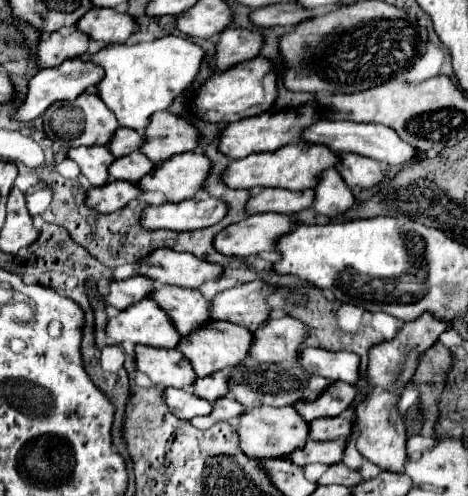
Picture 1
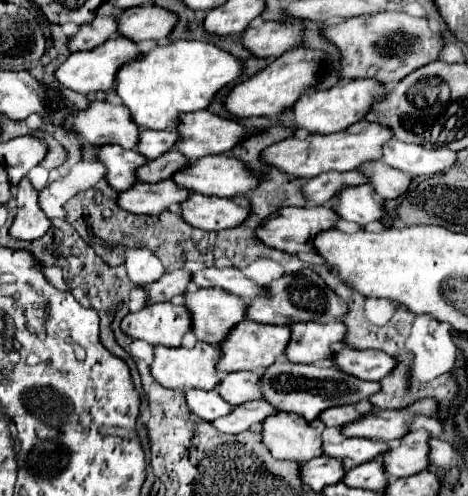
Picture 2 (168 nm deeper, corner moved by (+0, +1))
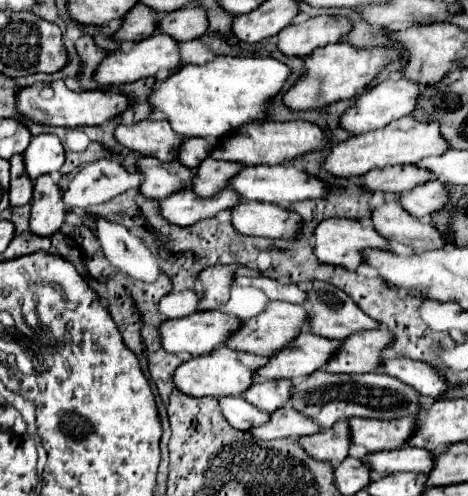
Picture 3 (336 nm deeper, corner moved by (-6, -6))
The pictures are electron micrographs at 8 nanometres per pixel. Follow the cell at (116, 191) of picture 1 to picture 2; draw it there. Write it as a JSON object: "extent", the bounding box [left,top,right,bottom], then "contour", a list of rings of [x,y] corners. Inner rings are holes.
{"extent":[118,179,192,215],"contour":[[[172,179],[160,183],[138,183],[118,195],[118,205],[136,215],[160,215],[170,205],[180,205],[192,195],[188,189],[178,189]]]}

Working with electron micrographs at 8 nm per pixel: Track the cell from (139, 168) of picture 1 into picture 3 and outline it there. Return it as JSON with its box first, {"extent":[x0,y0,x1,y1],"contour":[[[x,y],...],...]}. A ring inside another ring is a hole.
{"extent":[188,158,240,196],"contour":[[[206,158],[200,162],[200,166],[194,170],[194,178],[188,190],[192,190],[198,196],[212,196],[220,190],[224,190],[224,184],[240,170],[240,164],[224,162],[224,160],[214,160]]]}

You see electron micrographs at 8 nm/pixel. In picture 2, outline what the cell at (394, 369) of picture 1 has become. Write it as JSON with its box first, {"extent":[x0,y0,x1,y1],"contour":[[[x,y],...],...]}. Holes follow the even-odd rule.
{"extent":[382,431,430,479],"contour":[[[410,431],[402,437],[400,445],[390,449],[382,455],[386,473],[394,479],[398,477],[410,477],[414,473],[420,473],[428,469],[430,461],[430,433],[428,431]]]}

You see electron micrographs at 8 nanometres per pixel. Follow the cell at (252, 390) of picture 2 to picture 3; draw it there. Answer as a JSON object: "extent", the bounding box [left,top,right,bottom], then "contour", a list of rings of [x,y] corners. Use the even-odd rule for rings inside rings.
{"extent":[242,380,292,412],"contour":[[[262,380],[254,382],[242,398],[254,404],[262,412],[274,412],[288,400],[288,392],[292,388],[290,380]]]}

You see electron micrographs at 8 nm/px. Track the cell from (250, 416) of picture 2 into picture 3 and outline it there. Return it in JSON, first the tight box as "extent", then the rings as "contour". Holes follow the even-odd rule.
{"extent":[248,404,318,440],"contour":[[[284,404],[282,408],[270,414],[268,422],[254,426],[248,432],[260,440],[274,440],[274,438],[298,438],[306,434],[316,434],[318,428],[316,424],[312,424],[312,420],[296,412],[290,404]]]}

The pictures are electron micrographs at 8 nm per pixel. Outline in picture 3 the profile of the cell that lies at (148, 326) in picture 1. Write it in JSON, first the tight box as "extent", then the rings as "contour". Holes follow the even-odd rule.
{"extent":[158,310,240,356],"contour":[[[216,310],[194,312],[184,318],[162,322],[158,336],[166,352],[188,352],[192,356],[198,356],[208,354],[216,346],[224,344],[224,340],[236,330],[238,322],[240,320],[236,316]]]}

